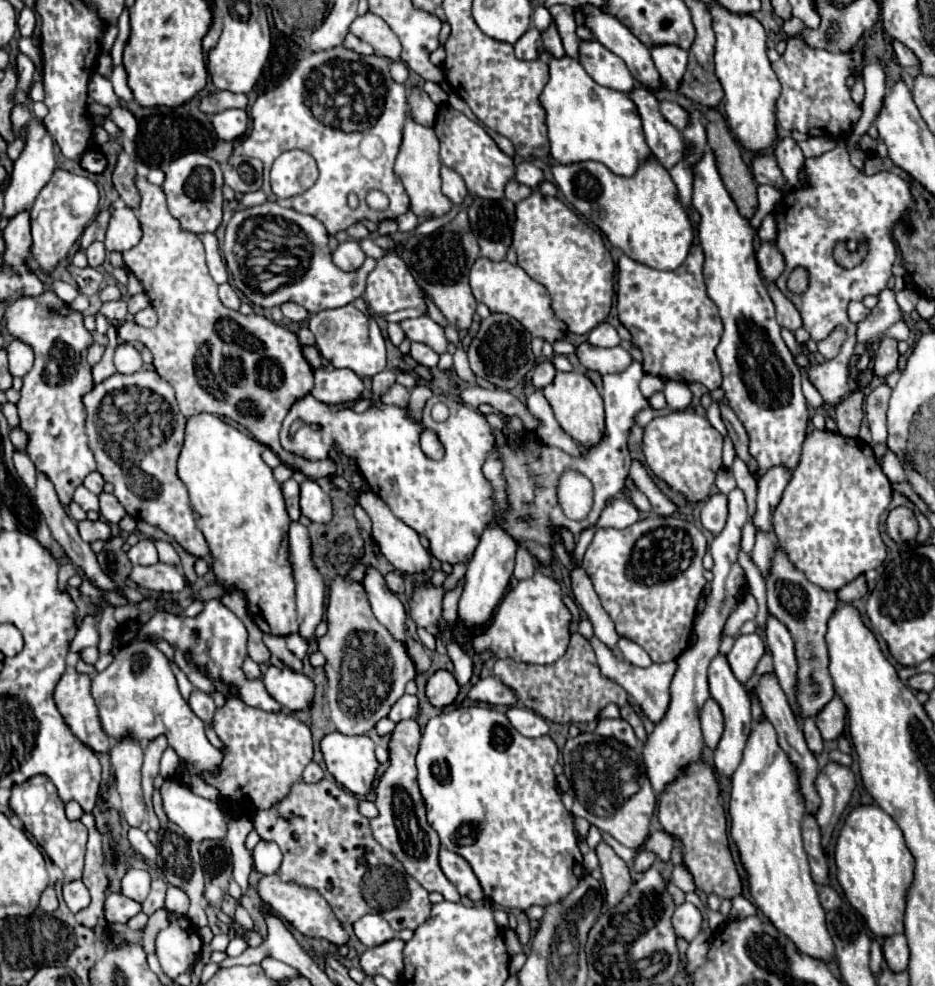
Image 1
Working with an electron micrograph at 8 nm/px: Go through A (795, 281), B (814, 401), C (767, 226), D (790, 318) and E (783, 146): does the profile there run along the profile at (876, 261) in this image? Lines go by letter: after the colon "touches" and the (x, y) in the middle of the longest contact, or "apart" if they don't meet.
A: touches (791, 273)
B: touches (816, 388)
C: touches (776, 227)
D: touches (791, 302)
E: touches (802, 166)

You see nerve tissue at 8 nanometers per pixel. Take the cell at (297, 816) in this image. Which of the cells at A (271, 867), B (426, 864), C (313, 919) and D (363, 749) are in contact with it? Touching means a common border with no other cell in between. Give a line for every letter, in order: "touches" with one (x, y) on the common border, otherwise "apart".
A: touches (279, 850)
B: touches (395, 858)
C: touches (316, 891)
D: touches (341, 784)

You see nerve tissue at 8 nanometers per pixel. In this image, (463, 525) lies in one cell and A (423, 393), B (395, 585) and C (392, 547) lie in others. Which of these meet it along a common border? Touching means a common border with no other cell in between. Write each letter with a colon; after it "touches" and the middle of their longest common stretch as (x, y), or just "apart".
A: touches (413, 417)
B: apart
C: touches (393, 513)

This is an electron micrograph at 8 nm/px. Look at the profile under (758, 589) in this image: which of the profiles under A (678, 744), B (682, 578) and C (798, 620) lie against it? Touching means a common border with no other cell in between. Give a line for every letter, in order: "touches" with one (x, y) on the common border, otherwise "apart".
A: touches (743, 570)
B: apart
C: touches (766, 596)

